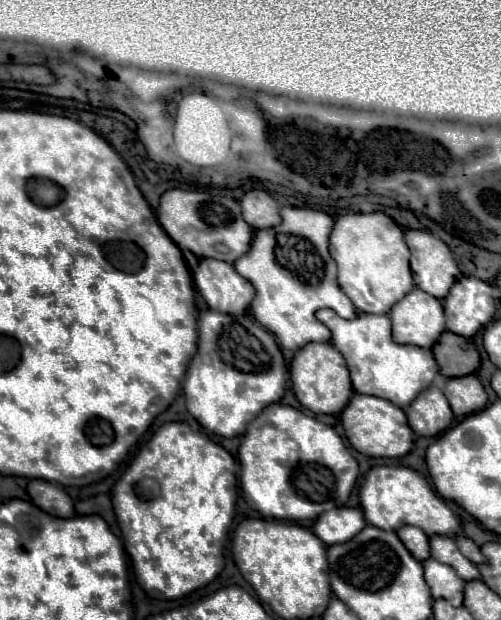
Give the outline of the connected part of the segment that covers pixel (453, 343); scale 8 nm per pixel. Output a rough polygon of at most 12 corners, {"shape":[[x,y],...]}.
{"shape":[[443,332],[433,356],[447,378],[473,374],[479,354]]}

